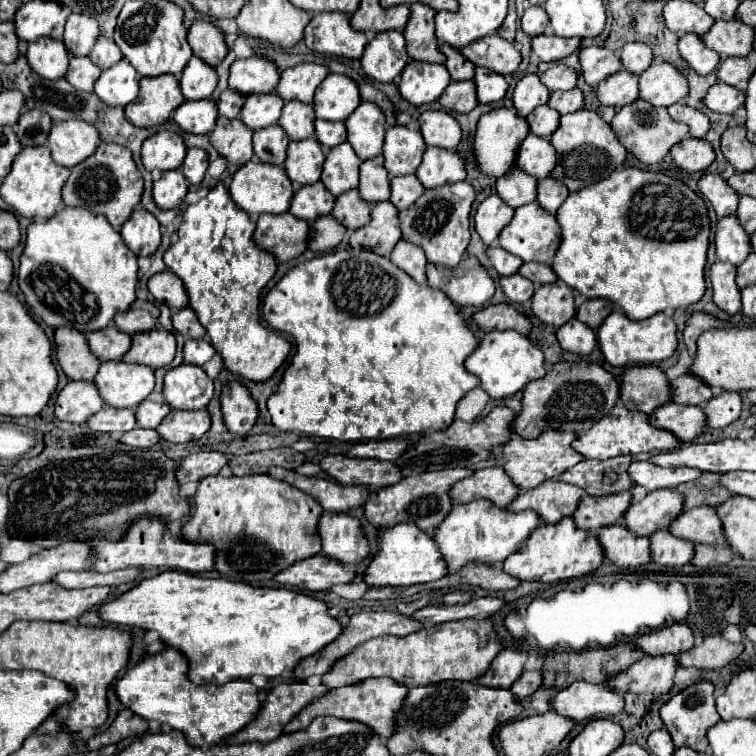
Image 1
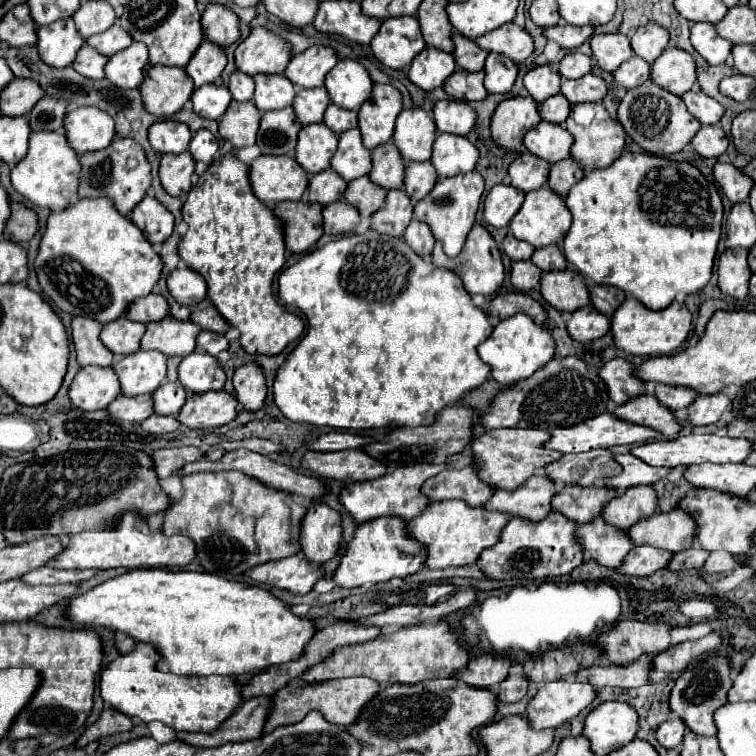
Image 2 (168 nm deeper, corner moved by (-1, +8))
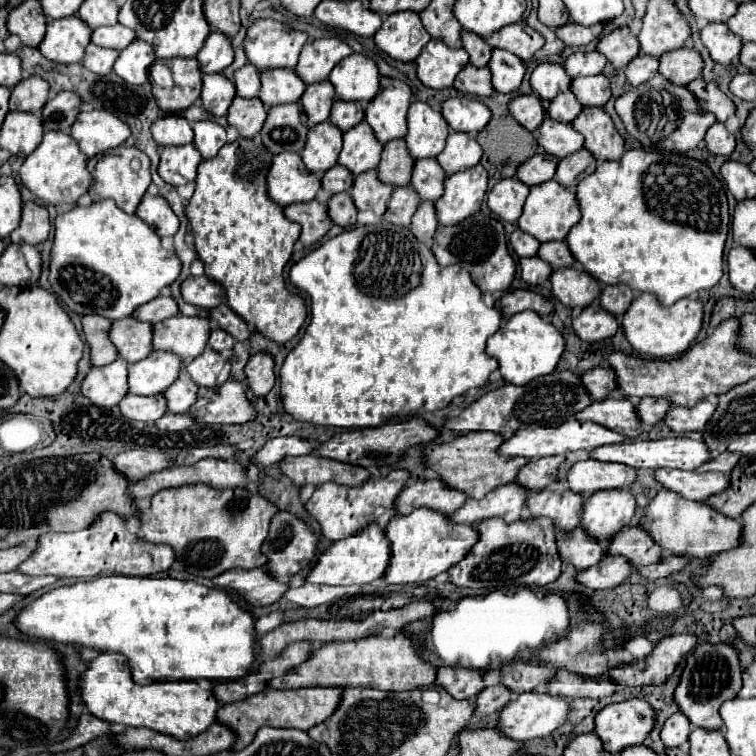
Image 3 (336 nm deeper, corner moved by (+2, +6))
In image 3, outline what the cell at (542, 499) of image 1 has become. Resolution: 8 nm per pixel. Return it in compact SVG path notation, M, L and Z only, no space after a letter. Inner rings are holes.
M509 483L505 487L497 487L497 491L491 491L483 499L469 499L465 501L465 507L453 515L453 523L479 523L489 517L501 517L507 523L519 521L521 511L527 505L529 491L521 487L519 483Z

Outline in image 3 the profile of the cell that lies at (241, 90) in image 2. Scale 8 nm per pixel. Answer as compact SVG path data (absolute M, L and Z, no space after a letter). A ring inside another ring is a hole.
M247 63L247 65L243 65L239 71L235 71L233 83L235 83L235 89L237 89L237 95L239 95L239 97L243 97L243 99L257 97L257 91L259 91L259 87L261 87L259 71L257 71L251 63Z

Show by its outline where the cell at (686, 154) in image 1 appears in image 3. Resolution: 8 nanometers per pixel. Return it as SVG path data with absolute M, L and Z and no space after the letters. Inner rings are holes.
M715 123L705 133L705 145L709 153L729 157L735 149L735 137L725 129L723 123Z

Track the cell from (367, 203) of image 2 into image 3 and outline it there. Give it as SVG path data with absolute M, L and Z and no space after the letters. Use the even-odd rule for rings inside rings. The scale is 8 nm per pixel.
M377 171L357 175L351 189L351 197L358 209L356 224L371 226L381 222L391 193L393 189L389 185L379 183Z

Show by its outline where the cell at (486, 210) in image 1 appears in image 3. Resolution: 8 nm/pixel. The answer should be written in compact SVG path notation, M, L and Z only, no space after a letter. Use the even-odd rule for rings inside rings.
M503 179L497 183L487 199L491 213L495 213L501 221L515 223L523 211L523 203L529 195L529 187L525 187L517 179Z

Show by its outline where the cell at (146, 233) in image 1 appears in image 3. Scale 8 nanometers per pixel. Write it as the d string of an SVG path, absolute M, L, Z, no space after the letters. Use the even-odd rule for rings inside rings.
M143 197L135 215L153 227L159 237L173 237L179 229L179 219L163 197Z

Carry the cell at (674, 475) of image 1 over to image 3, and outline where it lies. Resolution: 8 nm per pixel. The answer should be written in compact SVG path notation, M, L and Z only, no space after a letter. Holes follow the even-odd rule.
M595 459L575 463L567 475L571 491L583 495L593 495L597 491L617 489L617 487L629 489L635 479L637 471L633 467L621 463L595 461Z

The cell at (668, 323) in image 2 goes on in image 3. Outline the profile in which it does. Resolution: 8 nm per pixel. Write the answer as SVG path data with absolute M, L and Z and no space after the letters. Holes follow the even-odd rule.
M639 295L625 311L621 319L621 329L637 353L655 359L671 359L685 353L691 347L693 339L701 329L701 319L703 305L697 297L685 297L673 303L671 307L661 307L657 299L653 299L653 295Z

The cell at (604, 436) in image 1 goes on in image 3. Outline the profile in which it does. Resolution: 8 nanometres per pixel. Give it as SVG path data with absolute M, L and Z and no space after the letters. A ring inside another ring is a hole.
M569 419L559 427L527 427L517 431L511 439L507 439L499 449L501 455L507 457L529 457L529 459L539 459L539 457L547 457L547 455L565 455L571 451L579 451L579 449L597 449L603 445L611 445L611 443L623 443L625 437L603 427L597 425L593 421L577 421L577 419Z

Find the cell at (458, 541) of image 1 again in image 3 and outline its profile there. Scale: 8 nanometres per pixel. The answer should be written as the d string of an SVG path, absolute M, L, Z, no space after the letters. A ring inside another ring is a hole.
M421 507L411 515L399 515L397 519L391 519L385 533L391 541L391 563L383 579L393 585L425 583L439 573L449 571L449 567L457 565L479 539L479 533L473 525L455 525L451 523L449 515L429 507Z

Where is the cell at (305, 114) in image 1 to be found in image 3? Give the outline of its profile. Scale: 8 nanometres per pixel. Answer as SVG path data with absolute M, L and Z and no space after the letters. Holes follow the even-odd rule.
M329 81L325 83L313 83L305 89L305 93L301 95L299 103L309 119L309 125L317 125L323 123L329 117L331 105L333 105L333 85Z

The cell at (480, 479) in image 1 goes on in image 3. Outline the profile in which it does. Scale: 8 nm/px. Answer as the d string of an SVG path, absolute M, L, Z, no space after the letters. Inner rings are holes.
M417 479L409 483L405 491L397 497L397 507L401 515L409 515L417 507L429 507L453 515L463 507L467 499L469 499L467 493L447 487L441 479L427 479L427 481Z

